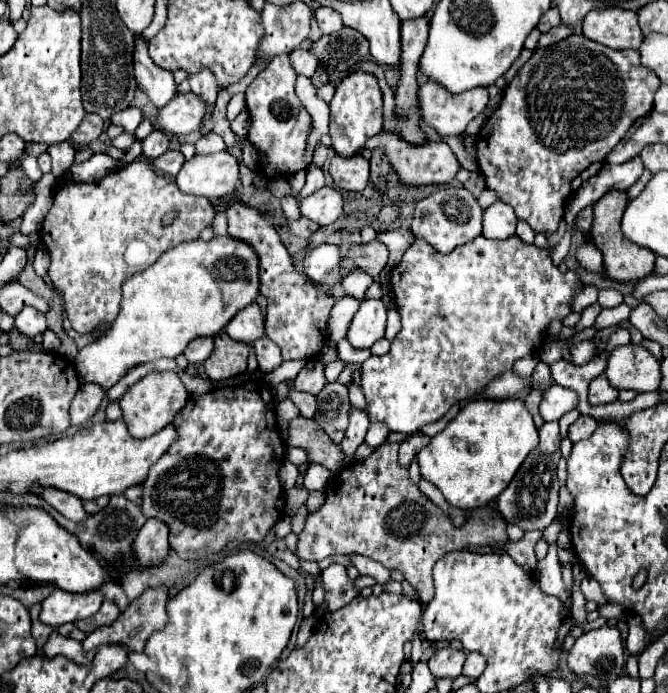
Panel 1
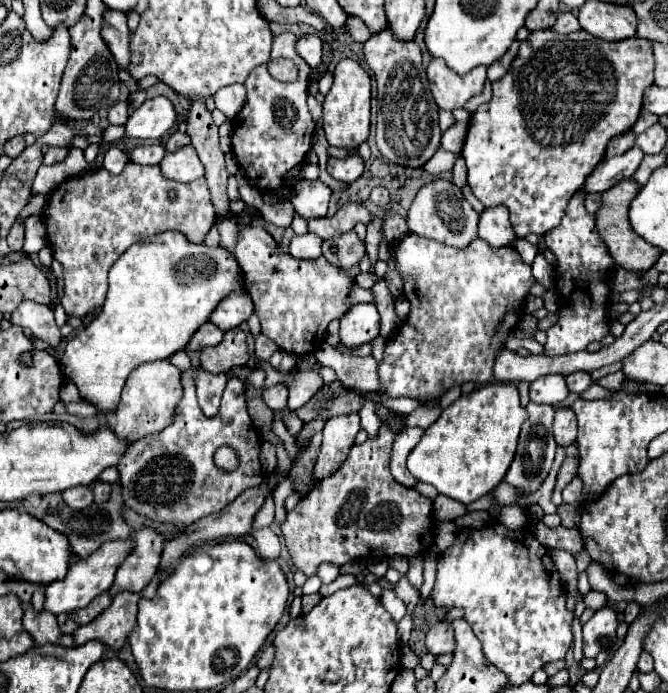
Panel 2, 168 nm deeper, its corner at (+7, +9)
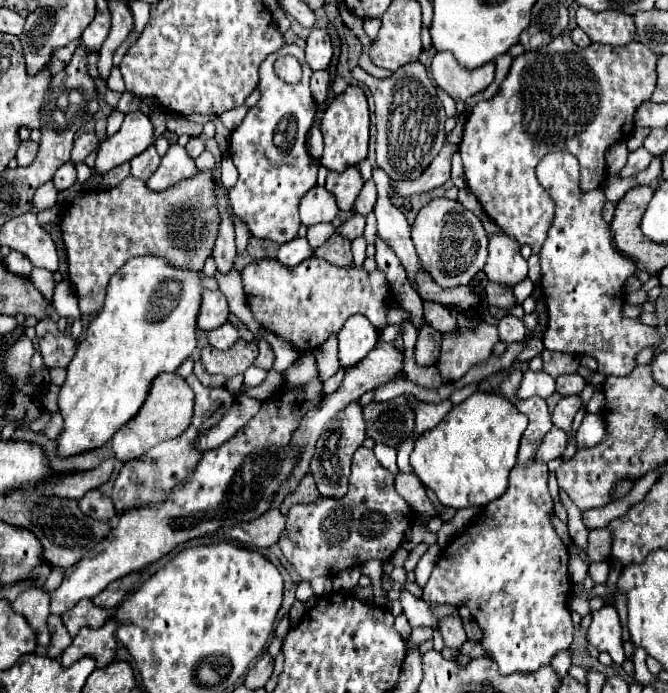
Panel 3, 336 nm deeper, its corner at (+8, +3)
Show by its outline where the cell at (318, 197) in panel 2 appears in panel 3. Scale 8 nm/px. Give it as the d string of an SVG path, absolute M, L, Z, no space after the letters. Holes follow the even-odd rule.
M314 186L300 200L300 220L304 226L314 226L320 222L332 222L338 214L336 198L326 188Z

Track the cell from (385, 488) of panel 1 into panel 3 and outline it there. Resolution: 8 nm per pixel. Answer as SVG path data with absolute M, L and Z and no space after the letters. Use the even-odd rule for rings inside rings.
M358 448L346 496L292 506L278 546L300 580L310 582L318 576L334 576L346 568L362 566L368 560L386 562L404 542L412 514L408 502L392 486L392 472L376 460L370 448Z

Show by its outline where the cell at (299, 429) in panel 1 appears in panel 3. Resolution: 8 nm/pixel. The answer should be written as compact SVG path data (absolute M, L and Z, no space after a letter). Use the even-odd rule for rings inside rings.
M306 474L306 478L300 482L300 486L292 494L288 494L284 498L284 502L280 504L280 512L282 514L288 514L288 510L294 504L308 504L308 502L314 502L318 496L320 496L320 492L316 488L316 482L314 482L312 474Z

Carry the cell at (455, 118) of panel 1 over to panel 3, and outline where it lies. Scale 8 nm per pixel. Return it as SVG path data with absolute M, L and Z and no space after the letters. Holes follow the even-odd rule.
M436 54L430 70L438 88L442 88L454 102L464 102L476 92L488 88L494 80L494 62L488 62L476 70L464 70L452 54Z

